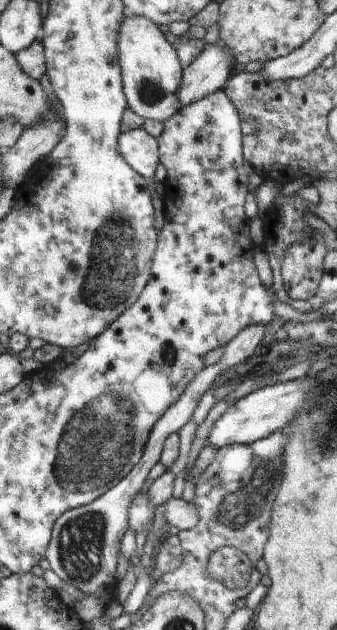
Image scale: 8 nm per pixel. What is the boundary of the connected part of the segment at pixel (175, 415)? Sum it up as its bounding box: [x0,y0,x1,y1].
[46,323,266,599]

